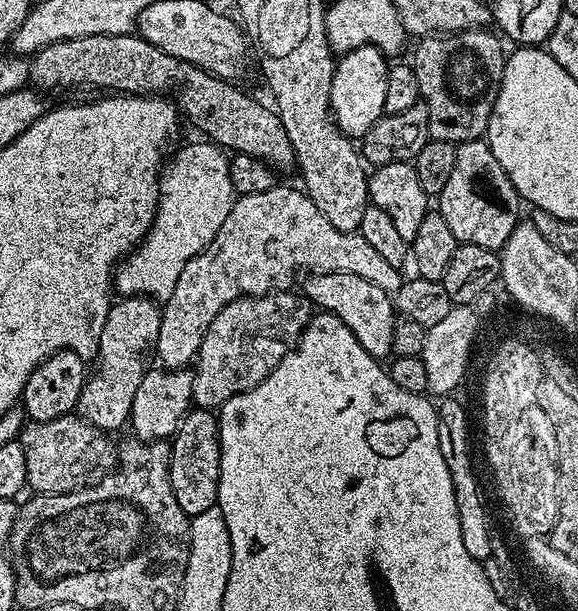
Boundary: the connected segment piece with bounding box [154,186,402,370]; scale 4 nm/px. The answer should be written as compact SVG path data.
M274 186L270 190L262 190L262 194L246 194L240 196L232 203L230 214L226 214L226 222L222 222L222 230L218 230L218 234L214 234L214 238L210 241L202 251L194 258L190 258L190 262L186 262L186 266L182 270L182 274L178 274L178 282L174 282L174 294L170 294L170 298L163 301L162 311L160 313L160 333L158 334L158 342L156 343L156 351L154 353L155 359L165 369L175 370L178 368L185 368L195 361L206 330L210 326L210 322L214 322L214 318L220 313L226 305L235 300L239 300L244 296L266 296L269 292L287 292L293 287L292 283L296 280L296 275L299 272L303 274L319 274L321 276L328 276L333 272L334 274L358 274L358 278L366 278L366 282L374 282L374 286L378 286L378 290L389 294L395 294L399 290L402 283L401 269L390 266L390 262L384 261L372 247L370 242L366 242L366 238L360 236L359 231L343 232L334 226L330 226L330 222L326 219L326 214L322 214L318 210L318 206L311 200L308 193L296 188L280 188Z

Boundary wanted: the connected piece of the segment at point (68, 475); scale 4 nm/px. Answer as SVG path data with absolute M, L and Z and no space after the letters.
M76 414L54 418L41 424L25 423L18 439L26 453L28 488L41 496L74 492L87 485L97 474L115 469L118 463L118 448L115 443L112 445L113 437L104 429L87 424Z

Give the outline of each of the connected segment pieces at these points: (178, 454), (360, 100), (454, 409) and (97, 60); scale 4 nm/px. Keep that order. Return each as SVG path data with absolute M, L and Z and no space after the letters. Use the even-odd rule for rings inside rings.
M193 407L180 421L175 436L171 437L170 486L178 506L190 518L202 510L217 507L218 478L220 477L220 422L215 411Z
M358 46L343 53L336 65L336 73L330 86L332 117L336 125L349 138L363 138L384 115L386 106L386 78L390 67L389 57L374 46Z
M444 398L439 401L438 415L440 417L440 449L442 458L446 458L446 470L450 470L450 478L454 486L454 498L458 506L458 522L462 526L462 543L466 545L466 554L470 558L484 562L493 555L492 524L488 521L488 508L484 505L484 496L480 493L480 484L476 481L476 472L472 469L472 448L468 445L468 416L456 398Z
M138 34L127 36L83 36L73 40L59 40L50 46L40 49L31 57L28 66L28 79L31 87L52 92L55 88L84 88L89 84L92 88L108 88L112 94L149 95L162 94L164 90L174 86L178 96L174 98L177 109L206 136L211 143L217 144L233 153L244 153L250 157L258 157L265 164L277 171L292 168L295 165L293 147L290 138L282 126L279 113L271 107L266 108L250 95L238 89L235 83L219 79L192 63L182 62L165 51L158 50Z

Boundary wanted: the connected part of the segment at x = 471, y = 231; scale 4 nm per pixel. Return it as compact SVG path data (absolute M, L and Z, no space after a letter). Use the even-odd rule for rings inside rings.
M487 139L467 140L456 149L454 171L438 197L438 211L446 218L450 234L461 244L473 244L499 250L521 223L520 195L514 190L506 170L498 166L498 158L490 150Z

